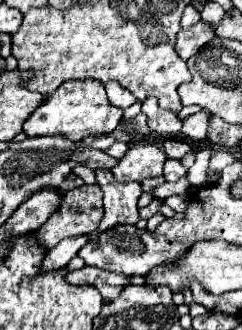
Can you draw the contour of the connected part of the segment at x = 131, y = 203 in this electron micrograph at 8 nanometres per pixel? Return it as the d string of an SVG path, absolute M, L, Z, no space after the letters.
M112 173L96 175L102 191L104 191L104 219L98 229L90 233L90 239L96 241L100 233L116 227L116 225L136 225L138 223L138 197L142 193L140 183L118 183Z

